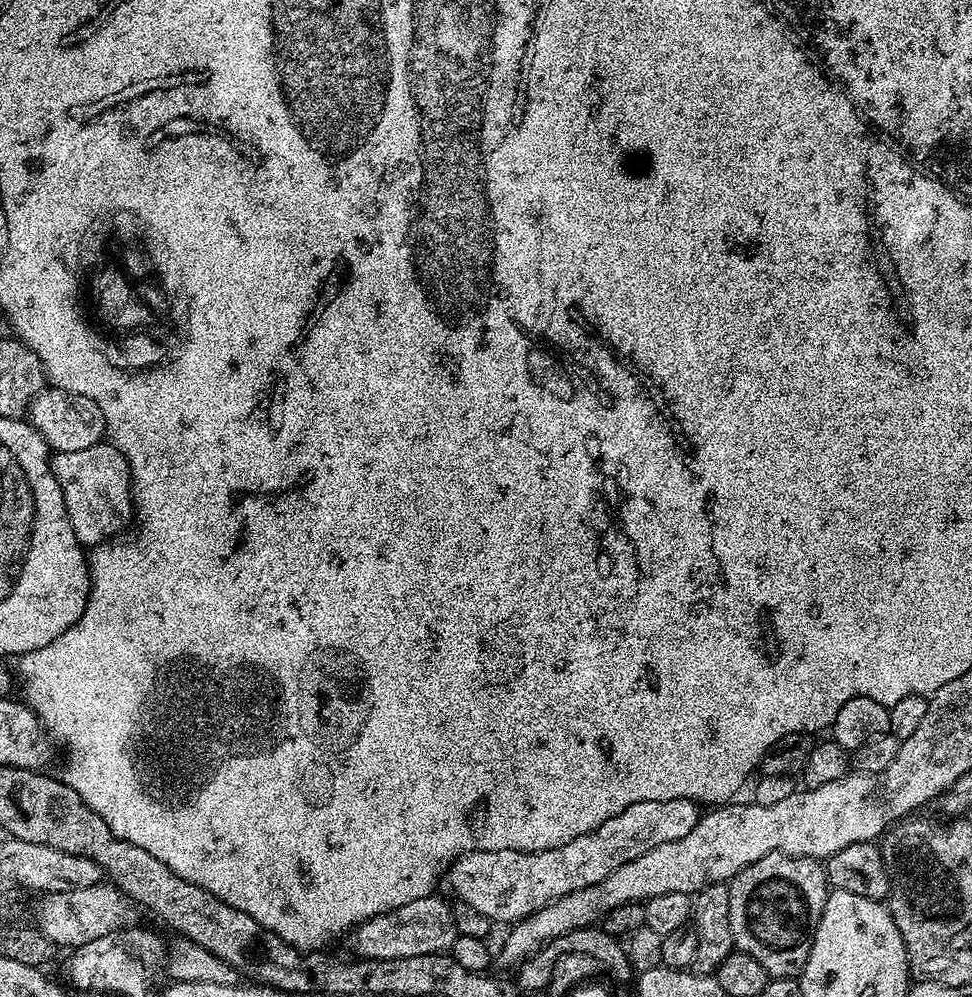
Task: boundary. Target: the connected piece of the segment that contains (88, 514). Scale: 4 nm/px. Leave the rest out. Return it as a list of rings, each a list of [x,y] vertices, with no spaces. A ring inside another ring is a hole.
[[[101,442],[94,446],[86,446],[86,450],[70,450],[58,452],[51,457],[52,473],[62,490],[62,498],[66,502],[68,520],[74,526],[74,534],[78,542],[85,546],[103,544],[106,538],[116,538],[134,516],[132,498],[132,471],[128,469],[128,459],[119,452],[111,442]]]

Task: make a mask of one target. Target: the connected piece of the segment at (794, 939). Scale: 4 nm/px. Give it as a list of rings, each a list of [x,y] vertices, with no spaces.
[[[771,852],[758,858],[758,862],[743,868],[728,884],[733,945],[739,951],[750,954],[754,962],[768,971],[769,977],[778,980],[799,977],[800,971],[806,966],[806,958],[810,954],[812,939],[822,918],[829,891],[828,873],[819,859],[810,856],[784,856],[780,852]]]

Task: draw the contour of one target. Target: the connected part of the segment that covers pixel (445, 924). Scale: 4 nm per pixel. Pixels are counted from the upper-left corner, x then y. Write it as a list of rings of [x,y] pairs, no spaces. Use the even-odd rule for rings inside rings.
[[[440,894],[414,898],[414,902],[406,902],[406,906],[398,906],[394,910],[384,912],[381,916],[362,922],[355,929],[352,944],[356,947],[355,955],[365,960],[389,960],[390,958],[414,958],[418,954],[434,954],[448,952],[458,935],[456,919],[452,913],[453,905],[447,904]]]

